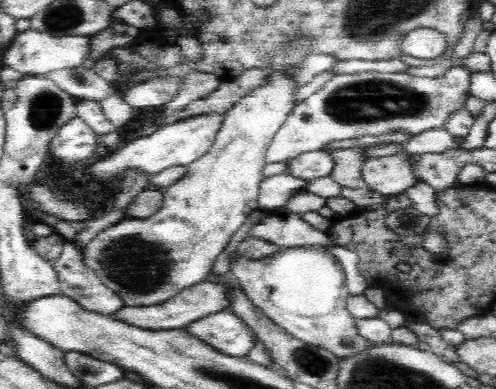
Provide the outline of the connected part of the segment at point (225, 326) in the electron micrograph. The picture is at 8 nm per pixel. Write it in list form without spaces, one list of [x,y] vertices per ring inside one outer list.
[[[229,308],[208,314],[184,328],[221,354],[239,359],[254,348],[254,334]]]

